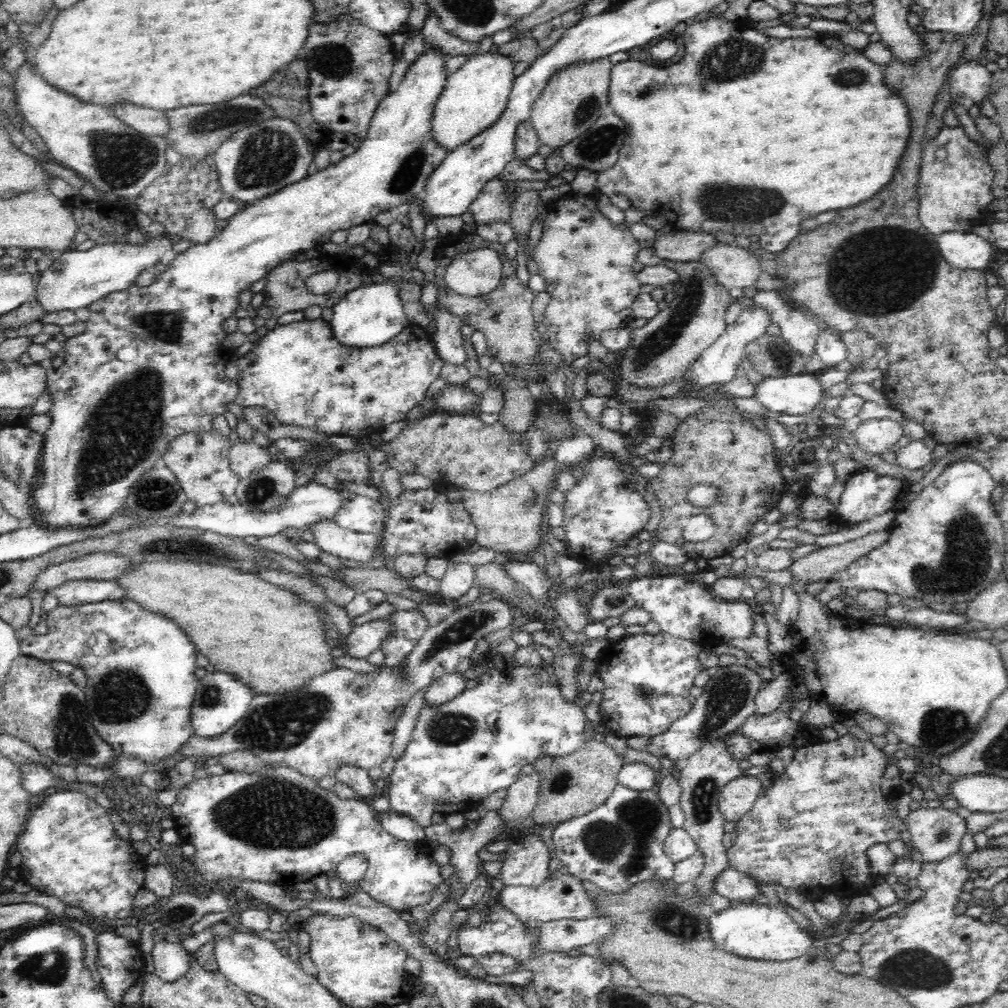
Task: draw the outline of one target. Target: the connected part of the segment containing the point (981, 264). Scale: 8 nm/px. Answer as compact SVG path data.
M954 230L938 236L942 258L954 270L988 270L992 262L992 240L978 236L972 230Z

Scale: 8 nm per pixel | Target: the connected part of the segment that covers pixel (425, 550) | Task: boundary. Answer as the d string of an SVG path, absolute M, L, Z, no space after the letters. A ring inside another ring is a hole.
M420 490L418 494L402 494L390 506L390 516L384 526L380 552L386 560L392 560L396 554L424 554L434 558L452 558L460 552L466 552L478 536L478 528L472 522L472 516L466 512L462 502L452 502L438 490Z

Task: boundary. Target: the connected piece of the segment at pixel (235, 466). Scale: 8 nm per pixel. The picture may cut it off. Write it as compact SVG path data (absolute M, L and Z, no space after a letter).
M244 440L244 442L236 442L230 450L230 464L232 464L232 472L238 474L240 480L248 478L250 474L262 470L266 464L270 464L274 460L274 456L270 456L268 448L262 448L260 444L252 442L252 440Z

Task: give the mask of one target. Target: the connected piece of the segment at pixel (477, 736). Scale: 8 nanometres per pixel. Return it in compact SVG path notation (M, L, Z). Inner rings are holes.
M502 656L494 662L490 676L480 678L480 686L468 688L450 702L426 702L420 708L412 738L388 776L386 796L392 802L392 812L410 816L426 828L432 824L434 814L450 816L478 808L486 796L500 788L512 786L520 776L520 768L534 764L542 752L558 756L582 748L586 744L584 732L588 732L588 726L590 720L586 718L584 706L578 702L566 704L560 696L558 678L550 664L544 662L538 668L522 670L516 662Z

